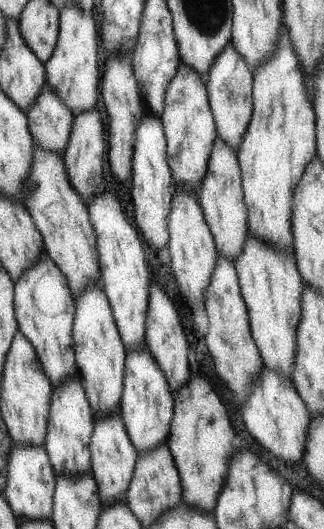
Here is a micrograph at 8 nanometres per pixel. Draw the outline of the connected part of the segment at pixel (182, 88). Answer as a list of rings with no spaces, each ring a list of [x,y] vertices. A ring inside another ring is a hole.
[[[180,62],[175,75],[167,82],[163,105],[163,111],[158,118],[163,126],[166,162],[172,173],[174,187],[186,187],[197,192],[216,135],[213,115],[207,100],[205,78]]]

